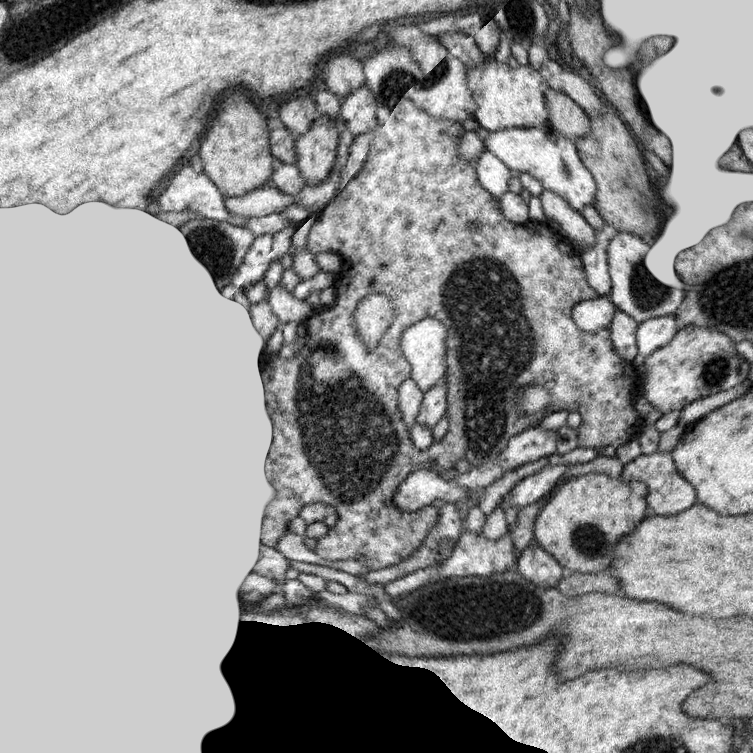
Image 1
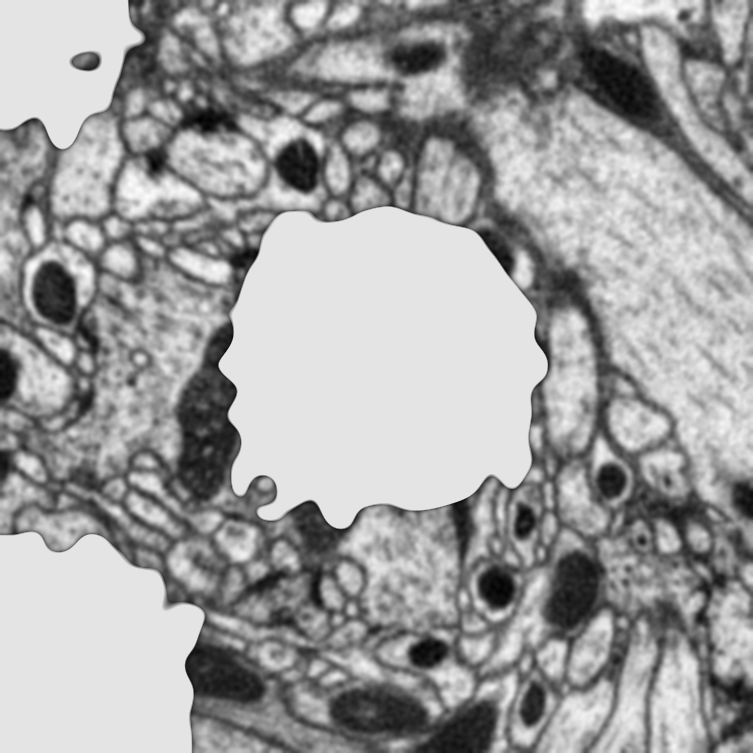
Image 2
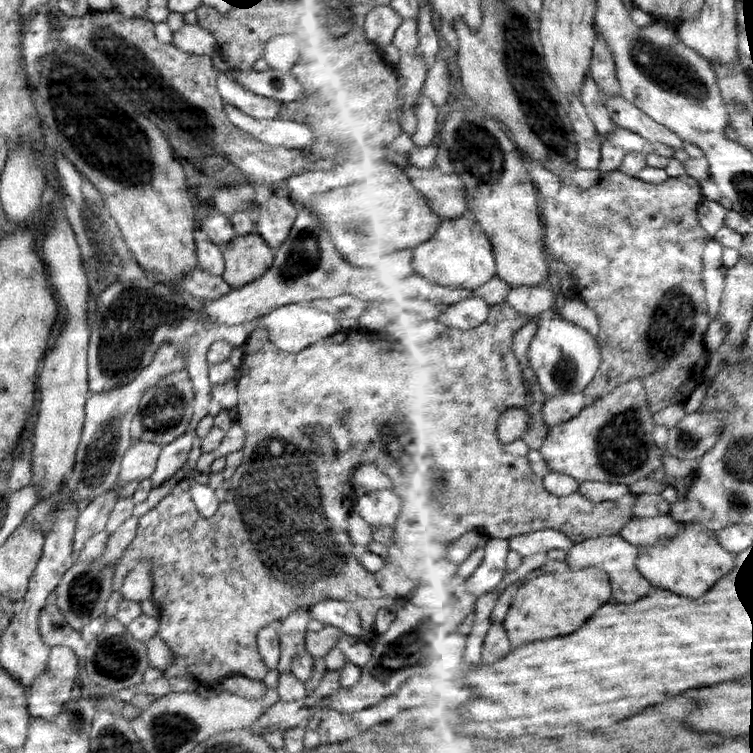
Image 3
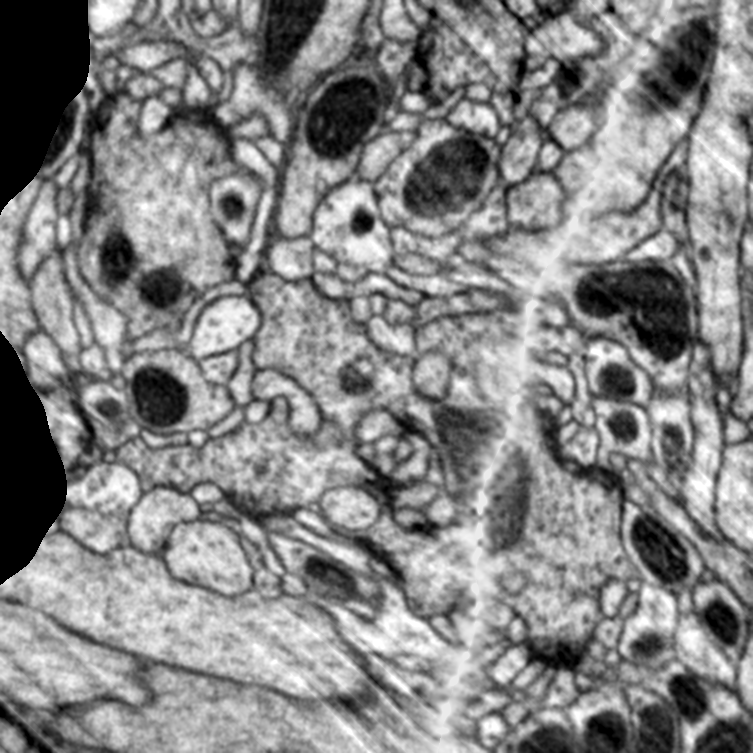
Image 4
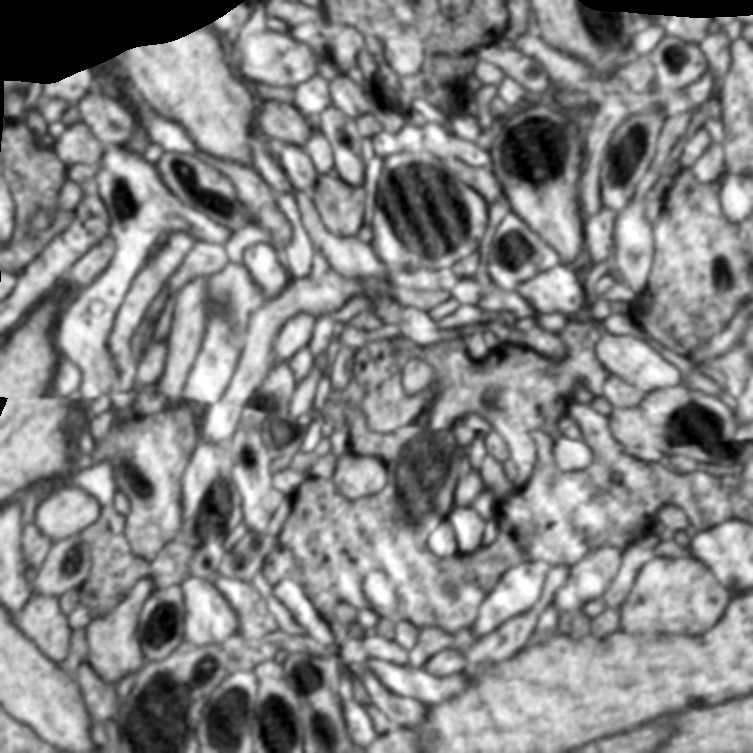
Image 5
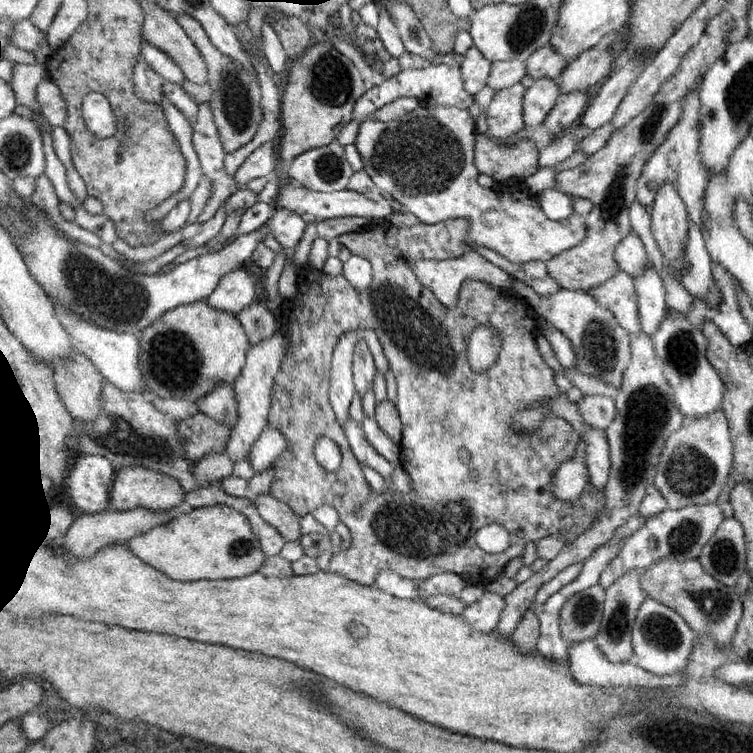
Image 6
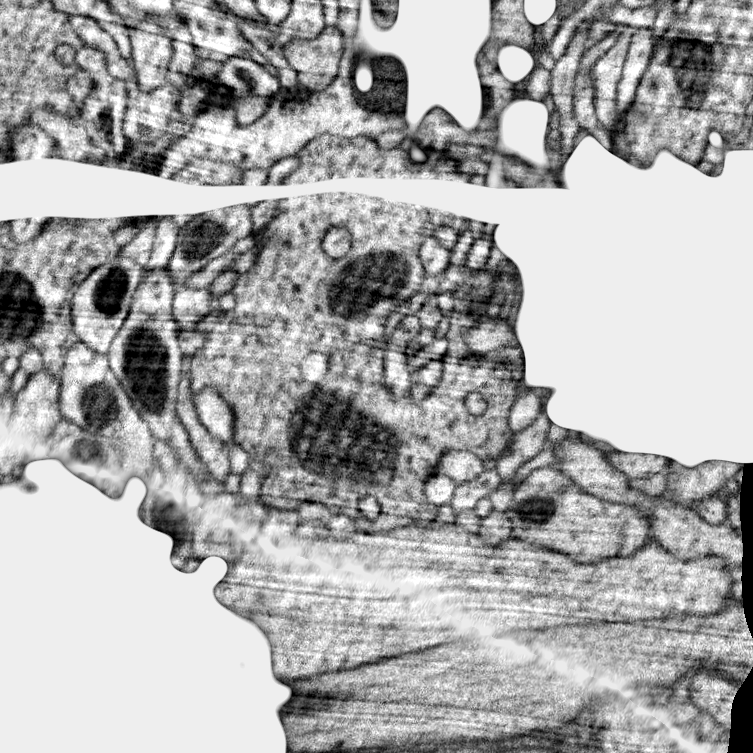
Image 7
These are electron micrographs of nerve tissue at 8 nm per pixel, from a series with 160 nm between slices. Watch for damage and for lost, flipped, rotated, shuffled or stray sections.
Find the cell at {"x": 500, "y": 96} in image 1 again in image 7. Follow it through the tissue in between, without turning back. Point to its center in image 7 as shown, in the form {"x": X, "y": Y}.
{"x": 391, "y": 75}

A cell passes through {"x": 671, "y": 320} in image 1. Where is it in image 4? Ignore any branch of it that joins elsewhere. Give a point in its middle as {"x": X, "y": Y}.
{"x": 218, "y": 369}

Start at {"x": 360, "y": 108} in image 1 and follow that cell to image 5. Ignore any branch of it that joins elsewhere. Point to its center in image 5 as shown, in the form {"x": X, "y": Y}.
{"x": 340, "y": 130}

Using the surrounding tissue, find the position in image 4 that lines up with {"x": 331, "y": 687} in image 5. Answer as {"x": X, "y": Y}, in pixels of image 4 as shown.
{"x": 553, "y": 686}

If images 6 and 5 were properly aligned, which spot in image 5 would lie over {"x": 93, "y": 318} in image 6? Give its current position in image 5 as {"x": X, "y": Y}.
{"x": 749, "y": 385}

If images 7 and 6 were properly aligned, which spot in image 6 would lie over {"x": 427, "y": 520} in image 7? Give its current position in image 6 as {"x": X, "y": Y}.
{"x": 347, "y": 571}

